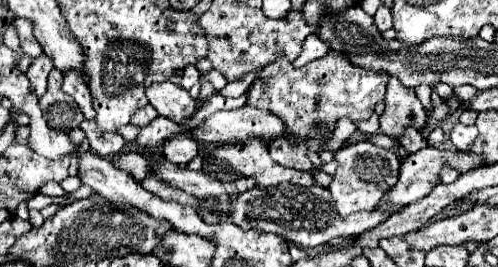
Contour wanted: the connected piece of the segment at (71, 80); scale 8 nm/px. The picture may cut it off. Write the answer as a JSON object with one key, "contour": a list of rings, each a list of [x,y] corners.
{"contour":[[[63,73],[61,89],[79,103],[85,119],[95,117],[95,111],[93,111],[93,105],[91,105],[91,93],[89,93],[87,83],[83,81],[83,77],[79,77],[79,73]]]}

